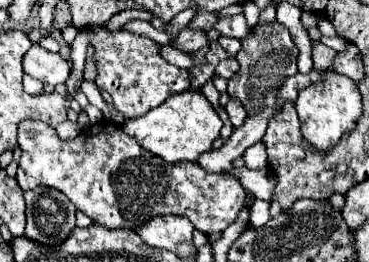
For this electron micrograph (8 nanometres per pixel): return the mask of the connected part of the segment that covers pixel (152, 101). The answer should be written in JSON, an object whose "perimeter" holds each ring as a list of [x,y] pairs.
{"perimeter":[[[92,26],[92,44],[96,48],[96,62],[98,62],[98,88],[110,92],[114,106],[126,114],[128,118],[136,118],[146,114],[148,110],[164,104],[164,100],[172,94],[184,92],[190,88],[188,72],[168,64],[158,54],[158,44],[146,36],[130,34],[126,30],[110,32],[106,26]]]}

